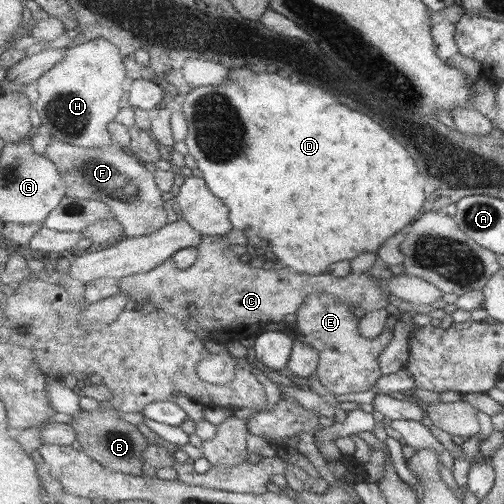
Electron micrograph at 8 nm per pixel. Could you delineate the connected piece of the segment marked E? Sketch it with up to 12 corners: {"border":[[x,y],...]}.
{"border":[[325,290],[306,298],[289,335],[320,355],[334,394],[367,392],[395,338],[362,335],[351,305]]}

